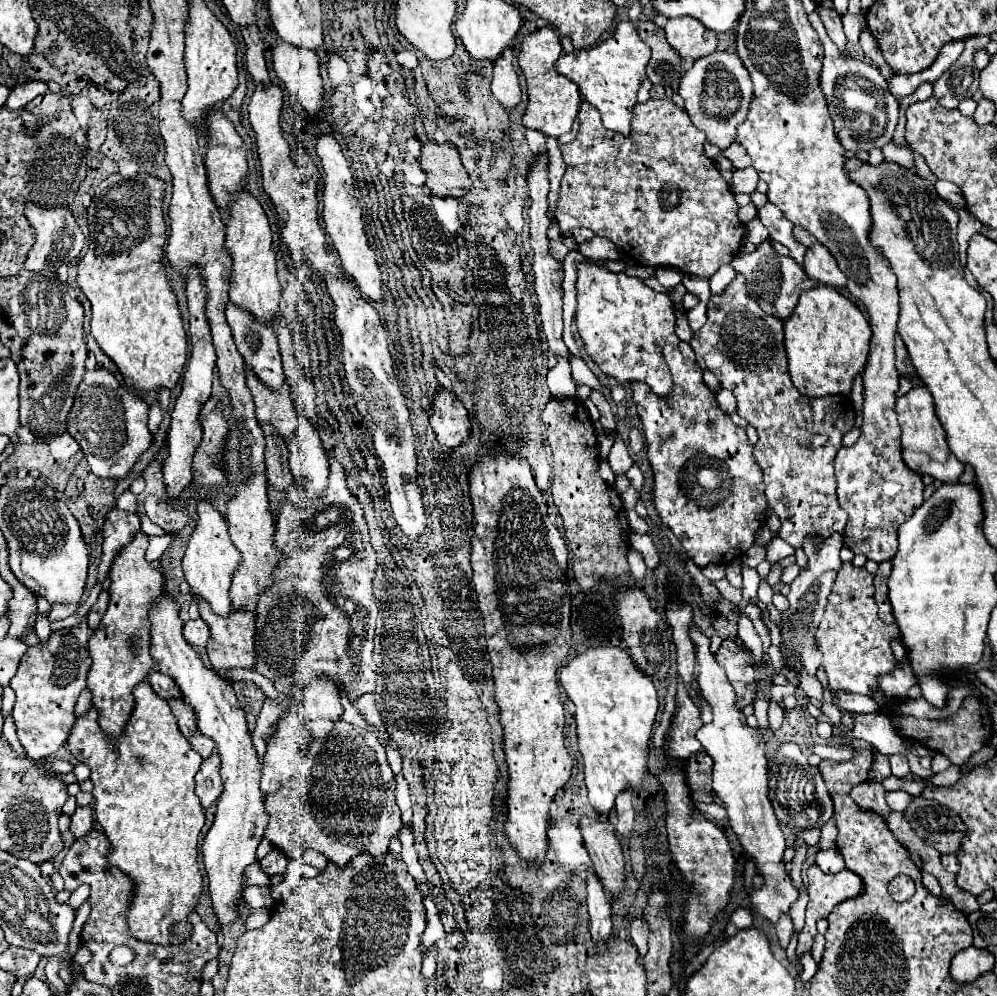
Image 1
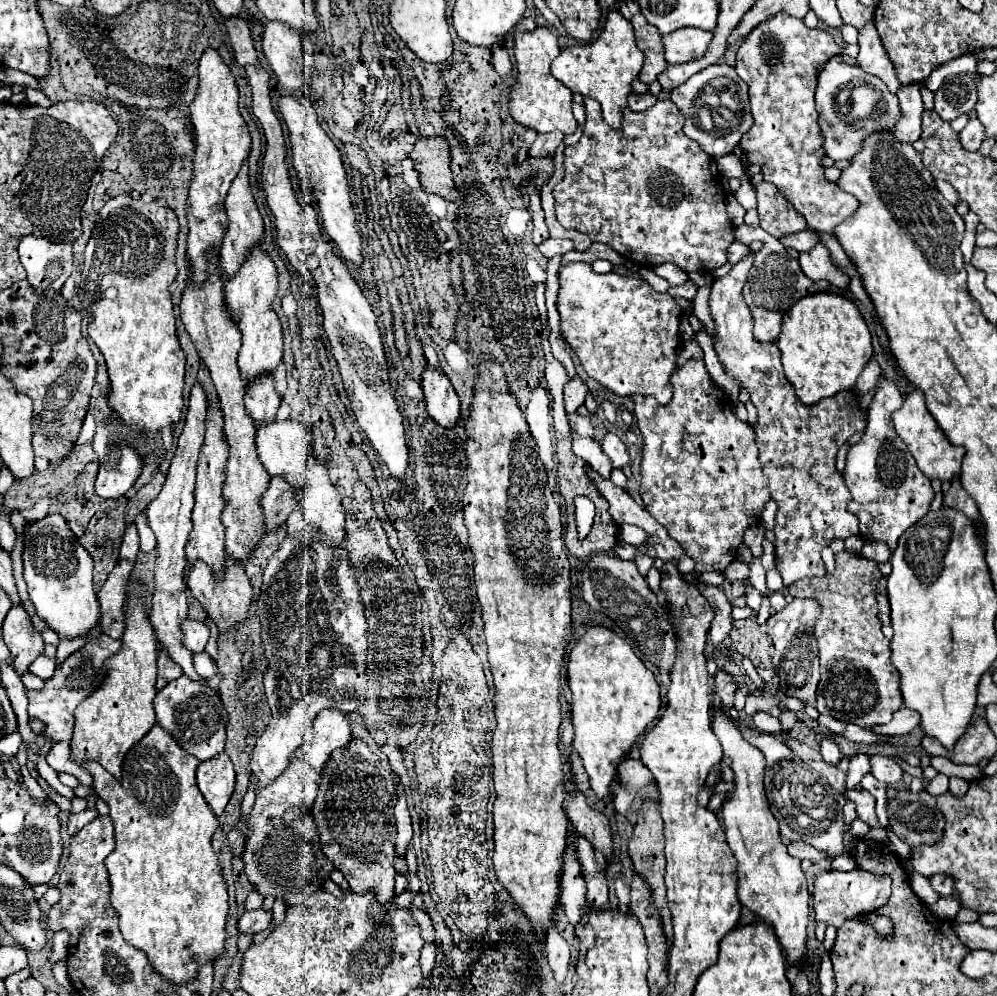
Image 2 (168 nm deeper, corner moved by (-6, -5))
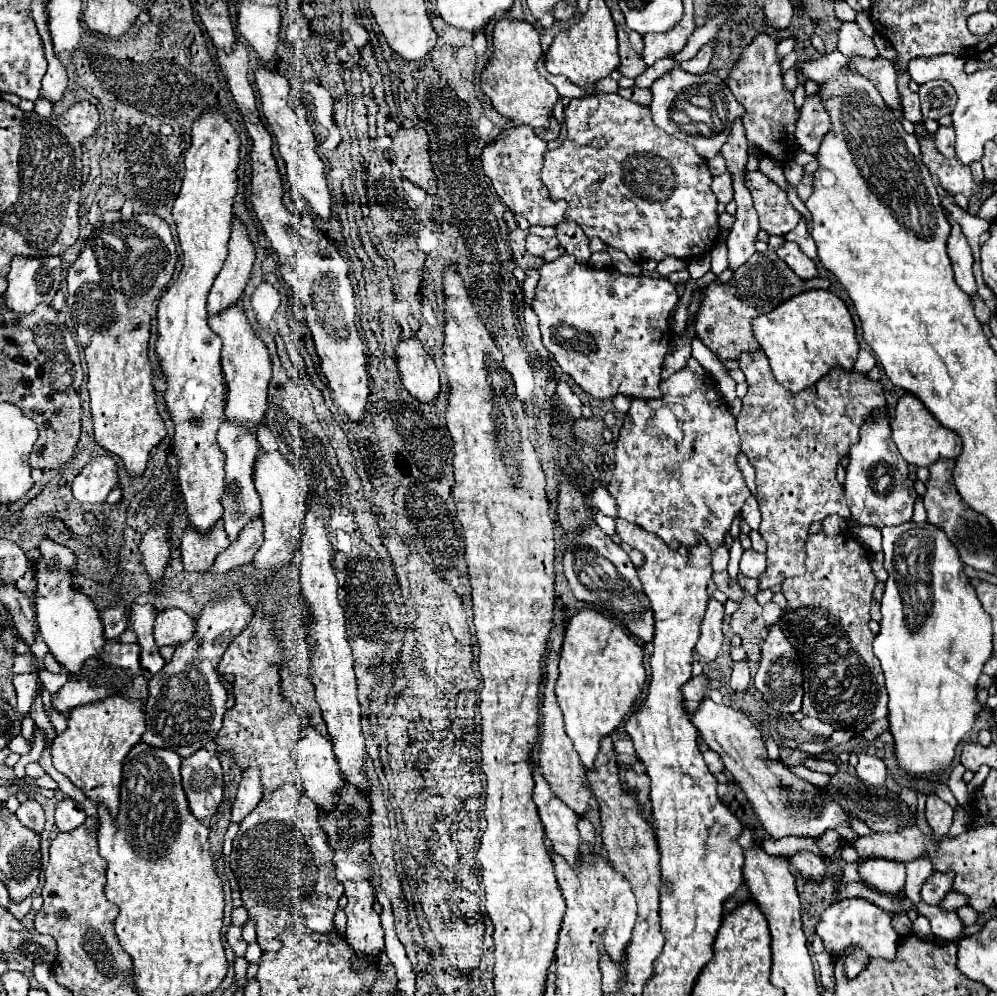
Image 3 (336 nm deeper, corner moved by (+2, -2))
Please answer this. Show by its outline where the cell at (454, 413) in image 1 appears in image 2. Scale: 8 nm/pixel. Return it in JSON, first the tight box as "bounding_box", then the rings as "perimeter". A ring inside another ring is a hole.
{"bounding_box":[422,364,460,428],"perimeter":[[[426,364],[422,372],[422,390],[424,390],[424,404],[428,414],[444,428],[452,428],[460,416],[460,400],[446,378],[446,374]]]}

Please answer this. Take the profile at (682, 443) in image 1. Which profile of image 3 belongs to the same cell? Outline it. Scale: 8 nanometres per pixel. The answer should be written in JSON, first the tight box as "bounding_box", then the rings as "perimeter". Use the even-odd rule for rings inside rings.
{"bounding_box":[608,359,750,551],"perimeter":[[[690,359],[684,369],[662,381],[660,393],[662,397],[654,401],[632,399],[616,441],[616,467],[608,491],[618,501],[618,517],[656,533],[668,547],[692,549],[704,539],[710,549],[716,551],[724,543],[734,517],[750,497],[750,489],[736,463],[740,453],[740,435],[734,427],[736,419],[724,397],[718,393],[714,379],[696,359]]]}

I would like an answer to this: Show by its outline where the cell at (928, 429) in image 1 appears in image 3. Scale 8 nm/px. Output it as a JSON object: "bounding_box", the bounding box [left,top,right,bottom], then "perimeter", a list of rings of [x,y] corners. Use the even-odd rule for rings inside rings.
{"bounding_box":[892,393,962,467],"perimeter":[[[910,393],[898,399],[894,419],[892,419],[892,439],[900,455],[914,467],[932,467],[940,459],[956,459],[962,451],[962,441],[956,433],[940,427],[932,413],[922,405],[922,401]]]}

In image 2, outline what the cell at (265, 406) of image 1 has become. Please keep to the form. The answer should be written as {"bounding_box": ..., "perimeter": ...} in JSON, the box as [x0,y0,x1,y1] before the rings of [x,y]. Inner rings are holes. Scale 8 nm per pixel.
{"bounding_box":[256,420,308,502],"perimeter":[[[284,420],[282,424],[272,422],[264,424],[256,432],[256,452],[258,460],[266,468],[270,476],[280,476],[294,488],[294,494],[300,502],[300,490],[304,490],[304,474],[306,474],[306,460],[308,460],[308,446],[306,446],[306,428],[296,420]]]}

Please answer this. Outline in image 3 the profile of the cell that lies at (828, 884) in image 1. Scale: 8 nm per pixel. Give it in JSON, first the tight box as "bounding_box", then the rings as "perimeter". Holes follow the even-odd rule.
{"bounding_box":[858,859,906,895],"perimeter":[[[868,859],[858,867],[858,875],[866,887],[882,895],[896,893],[904,887],[906,869],[904,863],[888,863],[886,859]]]}

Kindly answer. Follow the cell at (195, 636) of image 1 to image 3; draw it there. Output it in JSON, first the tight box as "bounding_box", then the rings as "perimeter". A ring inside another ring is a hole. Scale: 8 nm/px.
{"bounding_box":[154,609,194,647],"perimeter":[[[164,609],[156,617],[154,639],[158,647],[180,645],[190,641],[194,635],[194,623],[182,609]]]}

